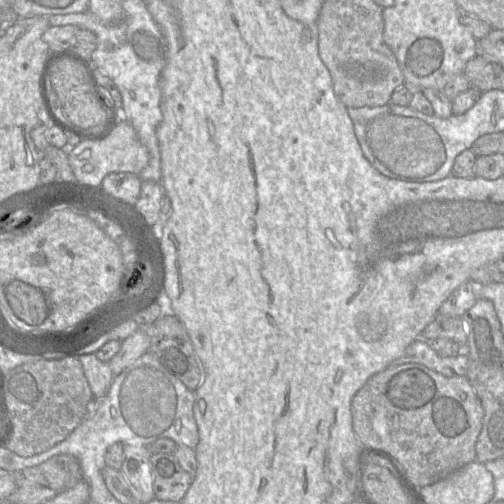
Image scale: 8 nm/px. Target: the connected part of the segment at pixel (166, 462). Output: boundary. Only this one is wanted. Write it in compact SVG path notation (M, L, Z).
M173 453L150 455L154 498L180 502L188 491L193 477L180 466Z

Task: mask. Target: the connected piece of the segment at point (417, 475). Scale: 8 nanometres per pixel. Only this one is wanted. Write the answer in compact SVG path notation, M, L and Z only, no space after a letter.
M419 363L392 364L370 377L358 390L351 402L351 413L353 430L361 445L394 456L419 489L476 461L476 442L482 429L484 409L466 376L447 377Z

